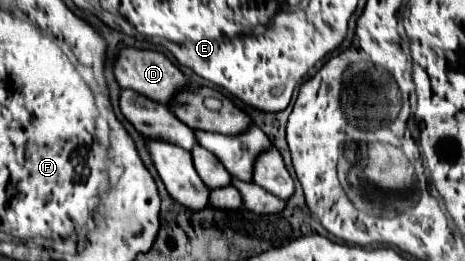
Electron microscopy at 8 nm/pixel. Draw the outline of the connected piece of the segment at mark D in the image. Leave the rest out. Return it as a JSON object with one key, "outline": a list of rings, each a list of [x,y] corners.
{"outline":[[[124,47],[114,57],[114,77],[122,89],[134,89],[158,103],[168,103],[178,87],[190,85],[190,79],[186,79],[184,73],[164,53],[134,47]]]}

